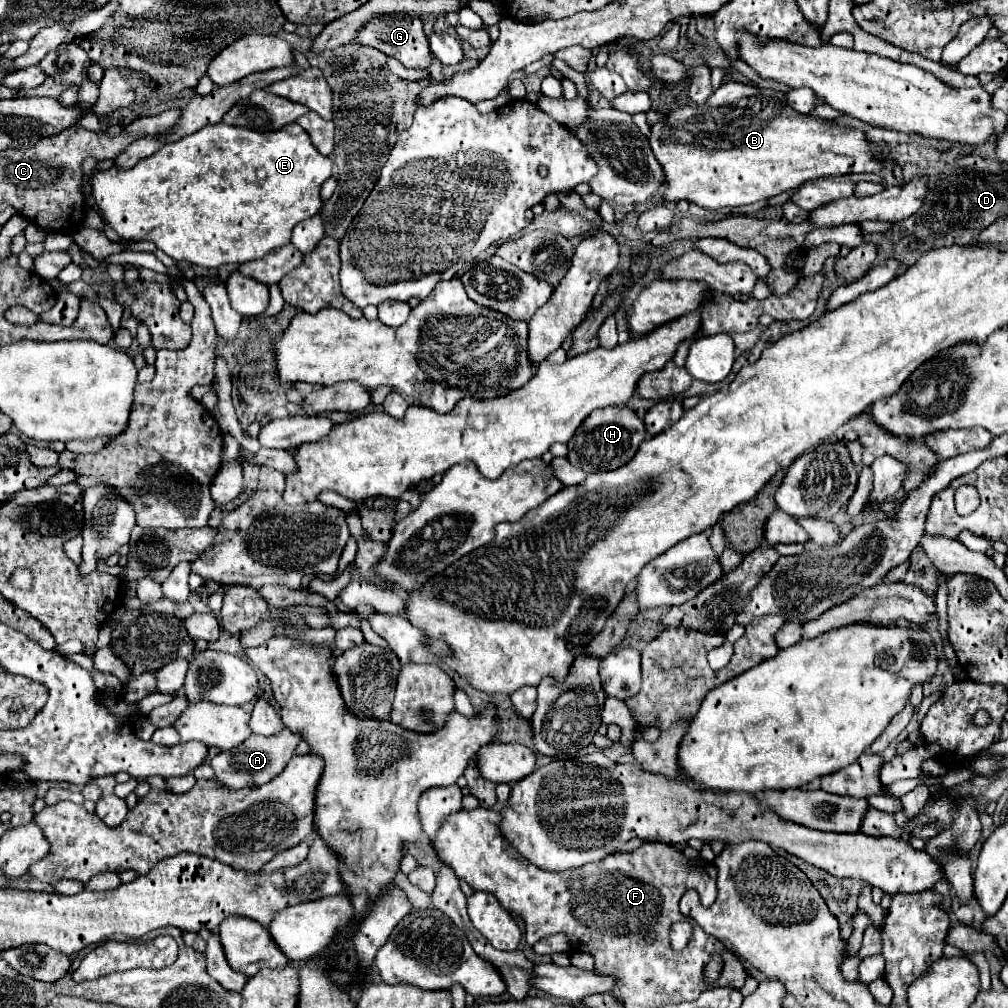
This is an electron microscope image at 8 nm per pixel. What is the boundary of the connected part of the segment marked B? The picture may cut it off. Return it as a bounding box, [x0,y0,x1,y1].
[648,81,882,209]

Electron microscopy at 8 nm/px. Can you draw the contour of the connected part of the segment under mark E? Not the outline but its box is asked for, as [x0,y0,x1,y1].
[92,123,330,269]

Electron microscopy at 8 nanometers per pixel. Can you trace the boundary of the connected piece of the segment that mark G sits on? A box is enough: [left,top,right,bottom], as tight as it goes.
[356,13,432,69]

